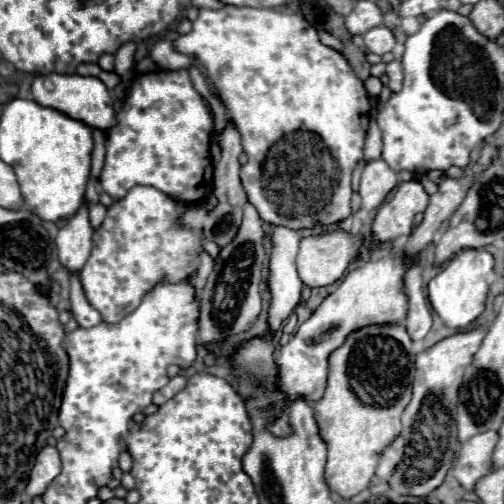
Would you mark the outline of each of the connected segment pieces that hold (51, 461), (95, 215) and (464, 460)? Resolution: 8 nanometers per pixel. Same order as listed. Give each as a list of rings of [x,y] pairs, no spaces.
[[[46,445],[38,453],[36,463],[34,463],[34,469],[30,471],[30,479],[28,479],[28,485],[26,485],[26,493],[30,497],[42,495],[46,491],[46,487],[50,485],[50,481],[60,473],[60,469],[62,469],[62,465],[60,465],[60,455],[58,455],[56,447]]]
[[[96,203],[90,207],[90,223],[92,223],[92,229],[96,229],[106,217],[106,207],[102,203]]]
[[[496,431],[474,435],[470,441],[462,443],[458,461],[454,465],[454,477],[466,491],[474,491],[476,481],[494,471],[492,451],[496,443],[498,443]]]

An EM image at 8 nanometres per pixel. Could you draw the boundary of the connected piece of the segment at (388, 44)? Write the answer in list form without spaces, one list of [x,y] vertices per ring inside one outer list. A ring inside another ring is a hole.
[[[384,25],[370,29],[370,31],[364,35],[364,43],[366,43],[368,51],[372,51],[372,53],[376,53],[376,55],[384,55],[384,53],[392,51],[394,45],[396,45],[392,31],[390,31],[388,27],[384,27]]]

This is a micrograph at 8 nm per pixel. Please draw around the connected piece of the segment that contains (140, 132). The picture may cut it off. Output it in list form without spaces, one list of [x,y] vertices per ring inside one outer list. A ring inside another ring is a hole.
[[[158,69],[158,71],[150,71],[150,73],[142,73],[142,75],[136,75],[130,83],[130,91],[124,99],[124,107],[120,113],[116,113],[116,125],[110,127],[106,131],[106,161],[104,161],[104,167],[102,167],[102,173],[100,173],[100,185],[102,189],[114,199],[114,201],[120,201],[132,187],[136,185],[150,185],[162,193],[166,193],[168,197],[172,197],[178,205],[194,205],[196,201],[208,197],[212,191],[214,191],[214,181],[212,181],[212,159],[210,159],[210,137],[212,137],[212,131],[214,131],[214,119],[210,115],[210,109],[206,107],[204,99],[198,95],[198,91],[194,89],[192,81],[190,81],[190,75],[186,69],[178,69],[178,71],[164,71],[164,69]]]

